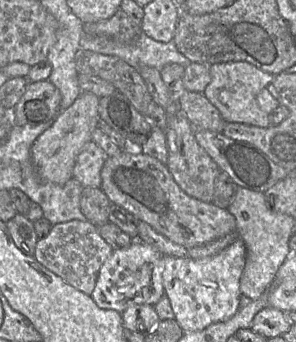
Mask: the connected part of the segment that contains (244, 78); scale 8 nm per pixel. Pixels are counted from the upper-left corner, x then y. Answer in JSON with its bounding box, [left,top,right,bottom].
[204,62,279,127]

